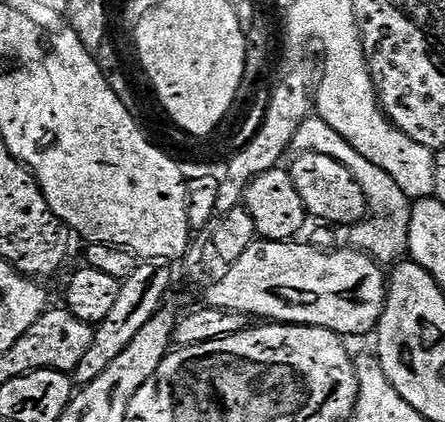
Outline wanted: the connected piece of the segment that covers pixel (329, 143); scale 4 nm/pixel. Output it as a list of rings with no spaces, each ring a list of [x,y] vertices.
[[[317,114],[305,117],[301,126],[297,126],[297,132],[293,134],[290,151],[298,154],[300,152],[312,152],[313,154],[325,154],[325,158],[333,158],[333,162],[341,162],[353,178],[361,186],[366,195],[367,213],[358,224],[350,225],[346,243],[350,247],[366,252],[374,260],[381,264],[396,263],[407,252],[408,246],[408,224],[411,217],[411,202],[407,195],[399,188],[398,182],[393,180],[387,172],[381,170],[377,165],[369,162],[368,158],[357,154],[329,122],[325,122]]]

